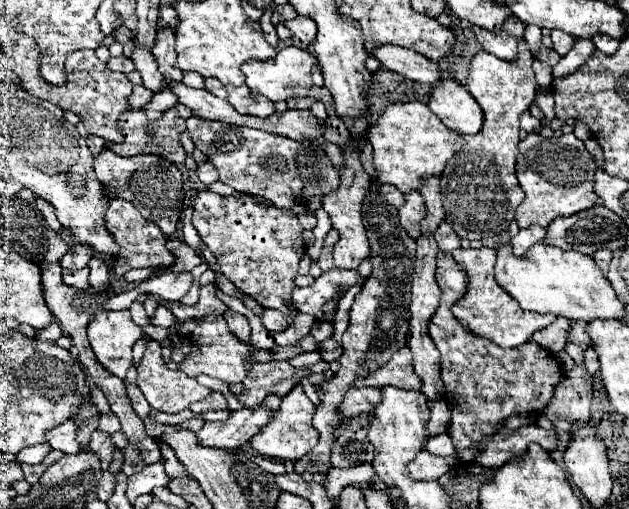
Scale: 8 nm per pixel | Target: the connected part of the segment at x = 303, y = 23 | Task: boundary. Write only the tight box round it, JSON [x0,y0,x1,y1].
[286,16,316,44]

